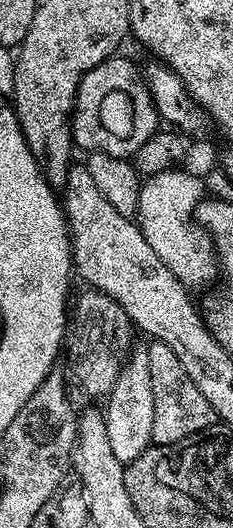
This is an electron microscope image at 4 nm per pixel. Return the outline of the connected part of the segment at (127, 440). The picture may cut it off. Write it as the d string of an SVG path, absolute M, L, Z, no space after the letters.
M135 345L129 351L116 384L105 399L104 417L108 428L108 444L112 444L112 453L123 464L136 460L151 446L152 436L152 372L148 372L148 352L146 346Z

